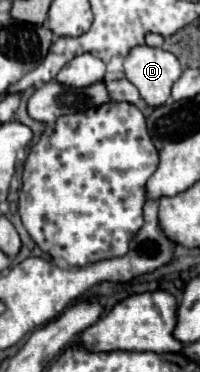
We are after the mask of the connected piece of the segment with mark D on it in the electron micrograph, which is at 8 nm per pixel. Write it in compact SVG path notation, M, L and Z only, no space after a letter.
M136 46L124 58L126 78L140 90L148 106L162 106L170 100L172 84L180 78L182 66L178 58L162 48Z

